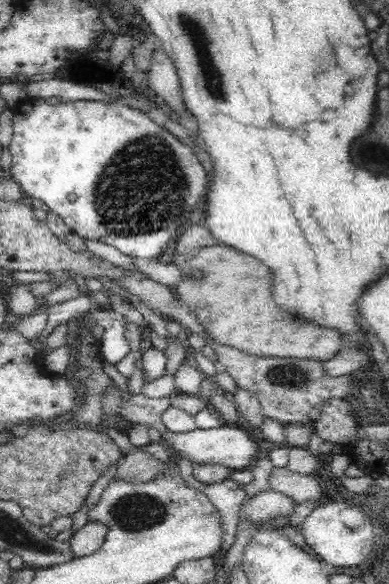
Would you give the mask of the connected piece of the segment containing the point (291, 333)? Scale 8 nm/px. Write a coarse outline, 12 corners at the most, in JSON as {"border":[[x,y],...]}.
{"border":[[201,225],[174,242],[172,290],[214,343],[331,359],[325,327],[269,303],[269,269]]}

